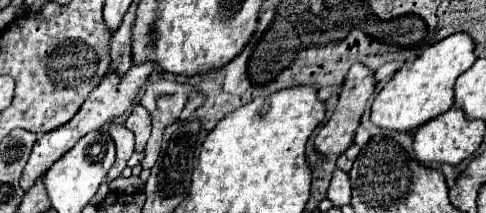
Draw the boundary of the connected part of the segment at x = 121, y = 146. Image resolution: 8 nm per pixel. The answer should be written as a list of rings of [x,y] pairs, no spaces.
[[[112,125],[110,135],[116,143],[116,163],[112,165],[112,169],[108,173],[108,181],[114,181],[116,177],[122,175],[122,171],[126,167],[126,161],[134,153],[134,135],[124,125]]]

